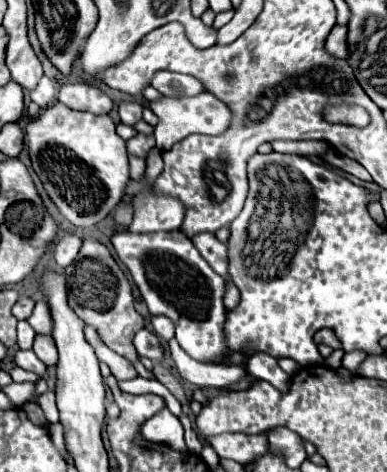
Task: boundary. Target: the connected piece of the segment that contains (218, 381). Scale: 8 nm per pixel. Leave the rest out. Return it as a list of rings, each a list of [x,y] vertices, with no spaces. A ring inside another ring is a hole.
[[[172,339],[170,341],[170,353],[172,359],[176,361],[178,373],[198,385],[198,387],[226,387],[236,383],[246,371],[242,367],[226,367],[226,365],[212,365],[212,363],[200,363],[192,357],[186,355],[186,351],[182,347],[178,347],[178,341]]]

